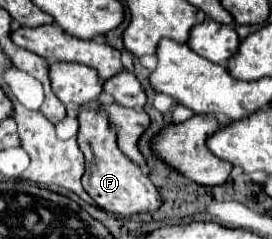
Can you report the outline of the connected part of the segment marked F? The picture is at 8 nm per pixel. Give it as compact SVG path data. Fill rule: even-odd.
M80 109L78 121L80 121L78 145L86 157L86 173L82 177L82 185L86 193L98 203L98 207L122 217L158 211L164 199L160 197L150 177L136 163L124 157L124 153L118 149L118 133L112 127L108 115L102 111Z

